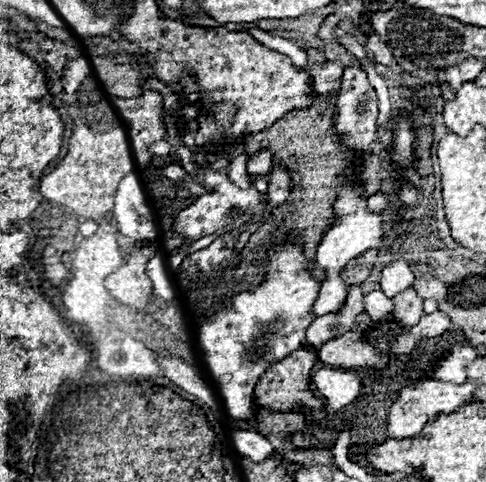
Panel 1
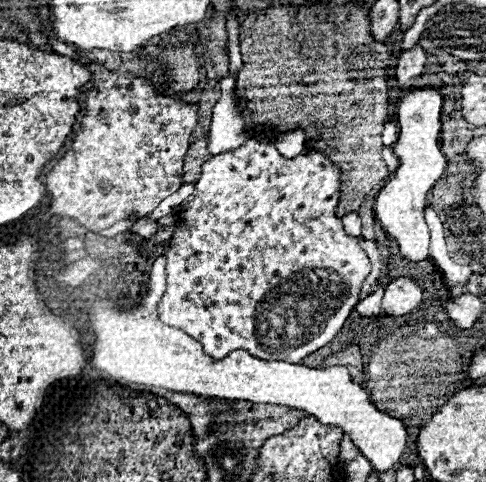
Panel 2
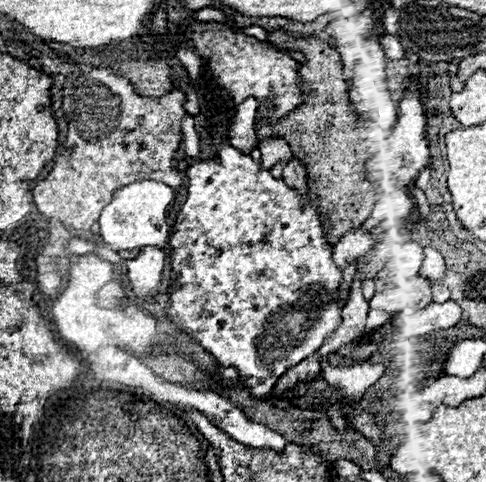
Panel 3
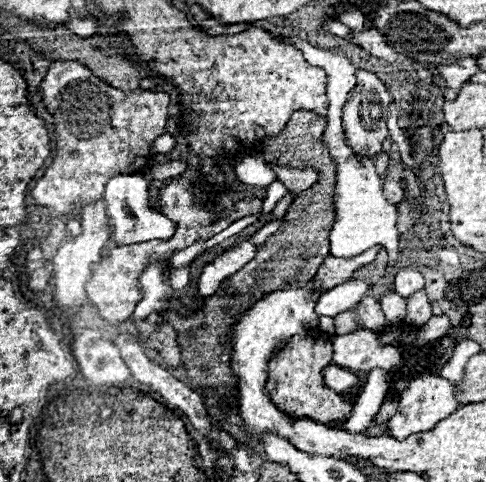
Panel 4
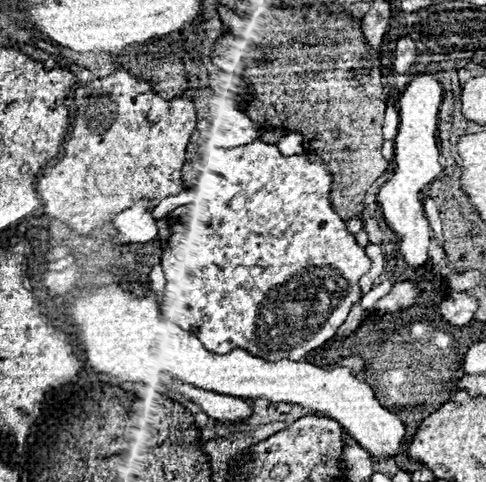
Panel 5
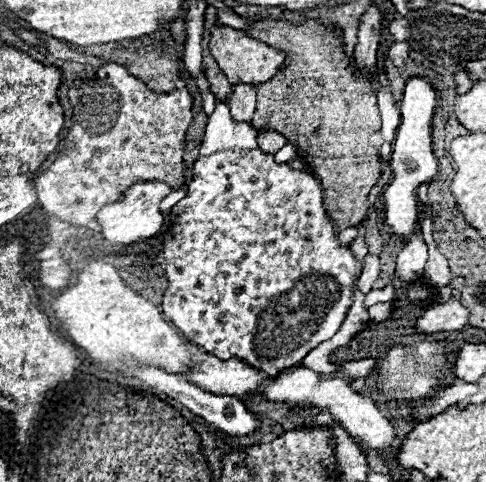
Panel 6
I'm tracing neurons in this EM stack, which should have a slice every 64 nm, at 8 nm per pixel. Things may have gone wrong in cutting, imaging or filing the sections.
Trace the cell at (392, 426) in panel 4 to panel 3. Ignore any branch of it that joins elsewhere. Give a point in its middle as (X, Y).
(448, 390)

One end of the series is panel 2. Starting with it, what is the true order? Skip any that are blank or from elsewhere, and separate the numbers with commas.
2, 5, 6, 3, 1, 4

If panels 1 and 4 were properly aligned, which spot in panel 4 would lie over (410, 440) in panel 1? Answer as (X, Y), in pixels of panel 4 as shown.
(416, 438)

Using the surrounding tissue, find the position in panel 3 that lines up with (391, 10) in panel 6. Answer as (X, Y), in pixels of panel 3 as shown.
(390, 5)

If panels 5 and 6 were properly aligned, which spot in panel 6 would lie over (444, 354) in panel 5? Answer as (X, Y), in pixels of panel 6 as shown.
(442, 358)

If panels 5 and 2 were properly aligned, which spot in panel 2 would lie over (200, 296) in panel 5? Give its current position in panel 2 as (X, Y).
(199, 300)

